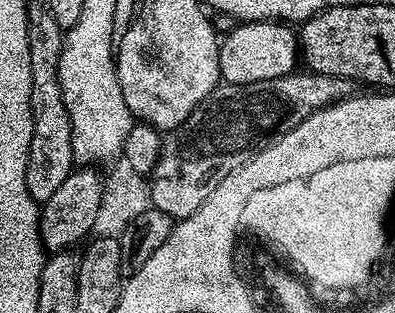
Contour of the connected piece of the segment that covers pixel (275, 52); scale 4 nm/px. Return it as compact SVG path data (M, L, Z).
M242 22L225 33L218 49L218 70L228 84L251 84L280 78L295 71L300 60L300 40L295 29L282 22Z

